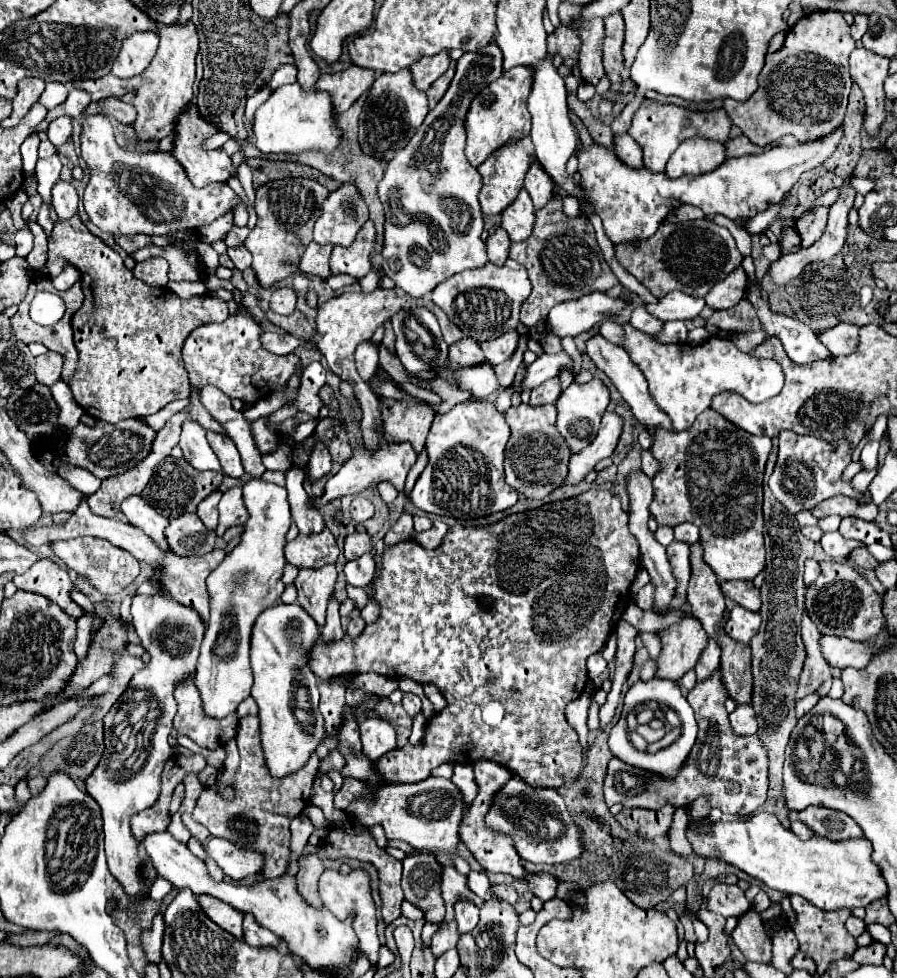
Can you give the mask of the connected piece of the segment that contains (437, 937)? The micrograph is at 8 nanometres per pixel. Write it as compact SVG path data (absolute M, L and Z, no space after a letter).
M448 922L448 924L444 924L434 936L432 936L432 952L434 952L434 956L440 956L440 954L444 954L446 950L450 950L450 948L454 948L456 946L456 942L458 942L458 928L456 928L456 924L454 922Z

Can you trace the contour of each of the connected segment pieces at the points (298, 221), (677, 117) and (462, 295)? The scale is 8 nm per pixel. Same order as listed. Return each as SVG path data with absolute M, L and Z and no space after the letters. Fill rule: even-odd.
M282 178L272 180L256 190L256 228L244 240L244 246L252 252L252 270L258 282L268 288L274 282L292 276L298 270L298 260L306 246L312 242L312 228L320 216L322 202L328 190L310 178Z
M644 100L642 106L636 110L632 126L628 134L640 144L644 152L644 164L650 168L650 172L664 172L668 158L674 154L674 150L688 138L706 138L714 142L726 142L730 138L732 122L724 110L710 110L710 112L696 112L688 110L676 104L662 104L656 100Z
M508 258L504 266L488 262L482 268L466 270L450 280L444 280L432 290L432 300L462 332L466 332L466 336L474 338L476 342L486 342L502 336L508 330L514 330L520 324L520 304L530 296L530 290L532 286L526 268Z

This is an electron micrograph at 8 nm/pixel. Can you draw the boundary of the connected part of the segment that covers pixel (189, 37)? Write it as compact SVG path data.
M194 22L186 24L170 24L170 28L160 28L160 48L146 68L138 78L118 78L118 76L104 76L100 80L86 80L86 82L76 82L74 86L86 90L92 94L94 102L102 100L102 96L124 96L126 92L134 90L136 100L132 102L138 110L138 122L134 122L134 130L140 140L160 140L168 134L172 134L176 116L190 104L194 92L194 76L196 76L196 52L198 52L198 34L194 28Z

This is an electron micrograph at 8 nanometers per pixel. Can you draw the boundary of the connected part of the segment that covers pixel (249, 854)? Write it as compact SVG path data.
M210 838L204 848L232 880L244 880L262 872L262 852L238 848L236 844L230 844L230 840L222 838Z

